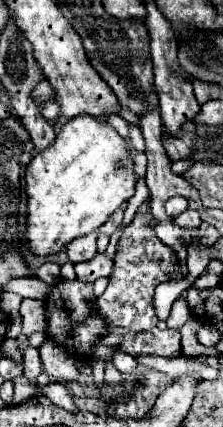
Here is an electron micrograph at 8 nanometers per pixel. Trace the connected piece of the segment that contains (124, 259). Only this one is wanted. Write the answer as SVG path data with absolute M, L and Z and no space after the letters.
M149 201L141 205L141 209L135 215L135 221L131 221L129 227L125 227L115 253L115 267L109 275L109 285L105 293L97 299L101 315L119 327L129 327L135 333L149 331L157 325L157 315L153 311L153 291L155 287L167 279L167 273L173 271L173 263L177 261L177 255L171 247L163 245L155 231L149 229Z

